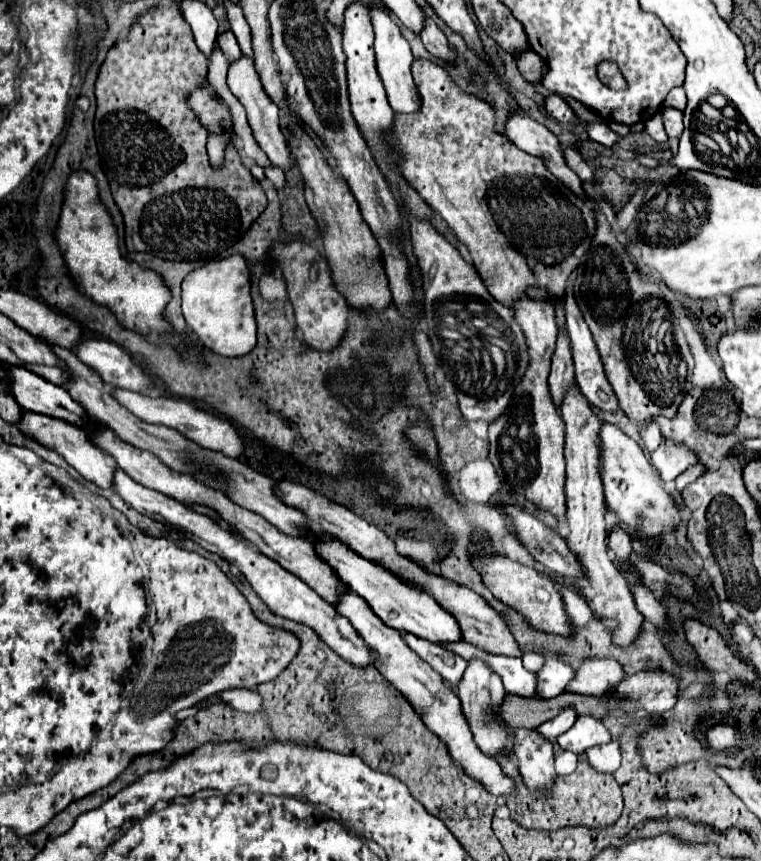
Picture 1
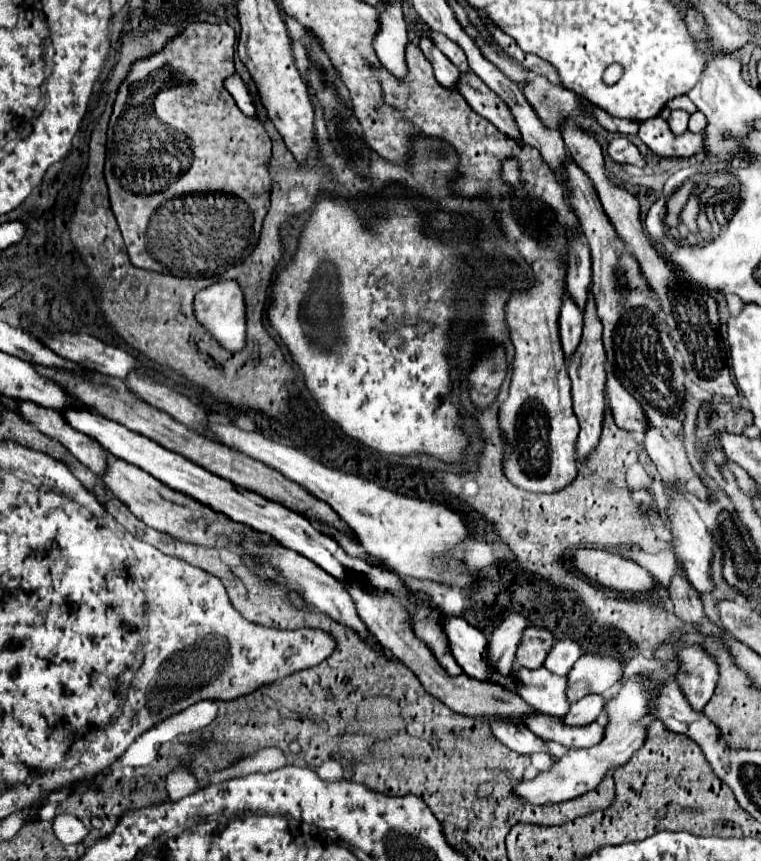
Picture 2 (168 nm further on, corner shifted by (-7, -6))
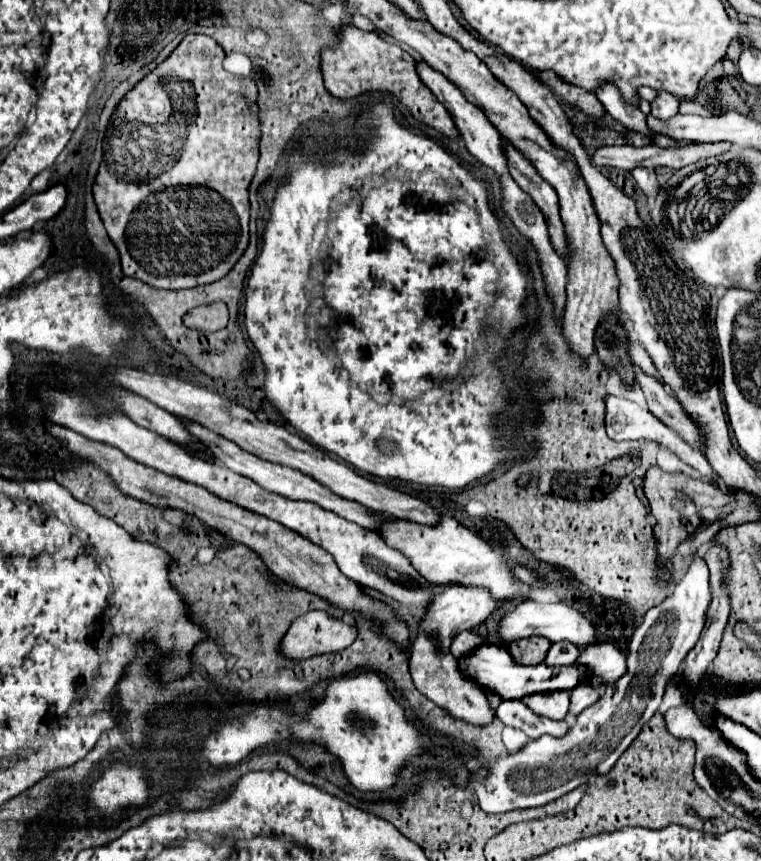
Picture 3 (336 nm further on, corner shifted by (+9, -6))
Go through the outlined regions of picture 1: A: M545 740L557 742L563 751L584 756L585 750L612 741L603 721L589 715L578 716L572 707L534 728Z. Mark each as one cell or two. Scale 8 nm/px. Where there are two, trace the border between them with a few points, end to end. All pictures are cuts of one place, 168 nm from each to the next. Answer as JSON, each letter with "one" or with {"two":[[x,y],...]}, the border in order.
{"A":{"two":[[578,716],[572,725],[555,741]]}}

